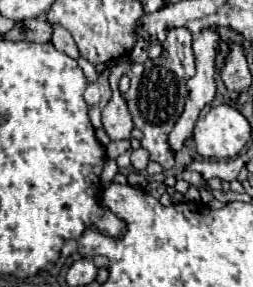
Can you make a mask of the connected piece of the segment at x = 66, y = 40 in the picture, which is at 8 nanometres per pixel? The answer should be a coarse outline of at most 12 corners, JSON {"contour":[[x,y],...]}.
{"contour":[[53,26],[51,44],[59,52],[77,58],[79,50],[63,26]]}

